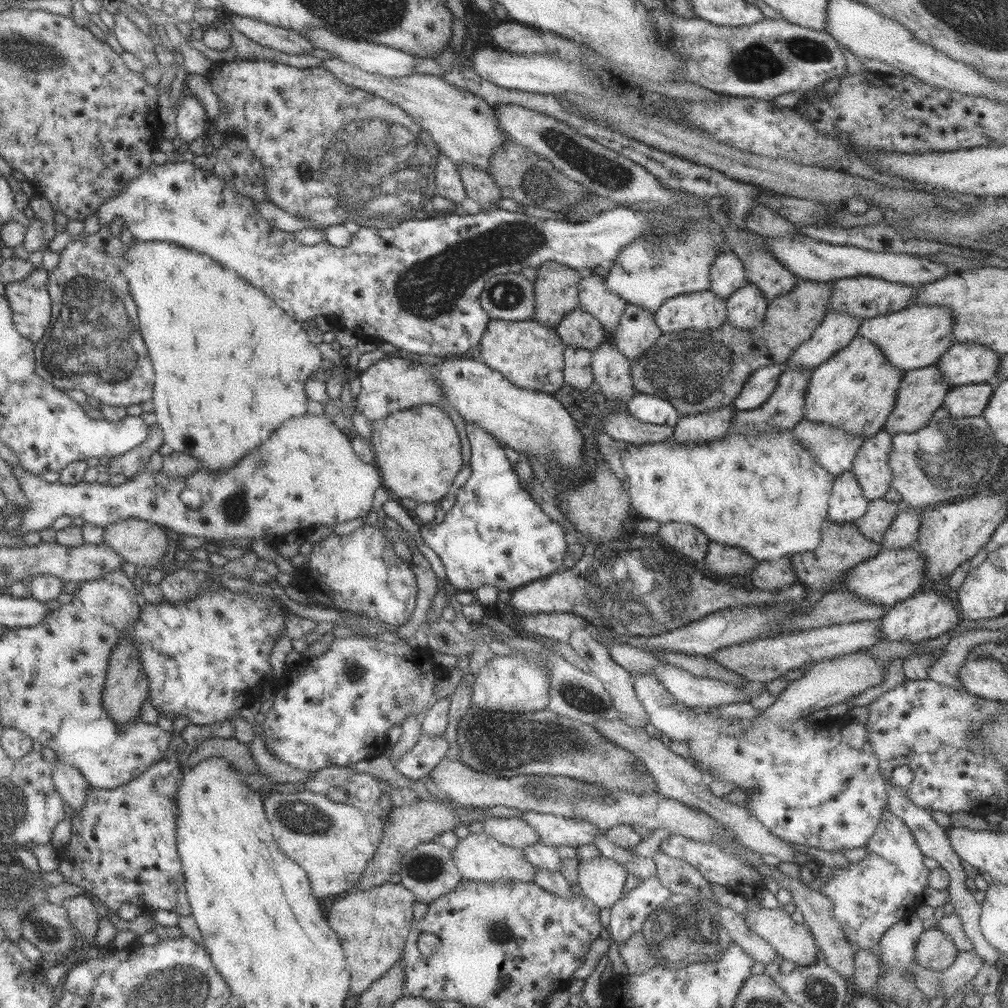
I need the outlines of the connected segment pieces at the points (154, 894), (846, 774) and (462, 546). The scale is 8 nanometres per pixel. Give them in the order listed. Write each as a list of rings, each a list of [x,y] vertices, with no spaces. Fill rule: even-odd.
[[[172,757],[158,761],[145,770],[138,778],[114,789],[90,787],[86,803],[73,812],[71,839],[60,852],[57,871],[66,883],[77,885],[96,900],[100,899],[105,908],[117,911],[122,903],[130,901],[144,911],[154,915],[157,909],[173,911],[178,916],[191,916],[191,905],[185,888],[185,874],[177,851],[176,796],[182,784],[182,766]]]
[[[635,674],[632,680],[638,700],[653,724],[672,741],[688,743],[691,762],[711,779],[735,783],[736,789],[746,792],[746,806],[773,835],[804,846],[844,852],[850,848],[866,846],[874,835],[878,821],[888,811],[888,788],[876,760],[866,726],[852,722],[847,726],[823,725],[816,729],[806,727],[805,717],[792,722],[788,728],[778,728],[770,720],[750,720],[720,714],[697,714],[691,707],[676,700],[653,674]]]
[[[471,423],[466,425],[472,447],[472,474],[456,491],[456,503],[445,512],[444,521],[421,528],[424,543],[436,552],[445,566],[447,582],[462,591],[474,592],[480,586],[490,584],[512,592],[524,584],[558,573],[568,548],[564,528],[548,516],[532,495],[522,488],[521,479],[508,461],[503,445],[478,426]]]

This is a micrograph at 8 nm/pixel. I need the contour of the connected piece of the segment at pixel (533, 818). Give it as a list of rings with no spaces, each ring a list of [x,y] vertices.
[[[522,811],[520,818],[532,826],[540,834],[540,842],[548,846],[568,845],[576,848],[582,844],[594,844],[594,837],[598,833],[605,833],[588,820],[534,811]]]

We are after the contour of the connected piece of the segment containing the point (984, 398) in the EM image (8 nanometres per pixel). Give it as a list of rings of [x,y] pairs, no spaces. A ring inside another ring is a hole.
[[[989,382],[952,387],[945,397],[942,408],[951,416],[981,416],[992,397],[993,390]]]

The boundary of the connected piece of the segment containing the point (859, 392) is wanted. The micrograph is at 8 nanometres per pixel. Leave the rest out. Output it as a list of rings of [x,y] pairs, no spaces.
[[[857,334],[856,338],[842,350],[835,352],[824,364],[812,370],[805,394],[803,419],[810,423],[823,423],[854,437],[872,437],[885,430],[887,419],[895,408],[897,389],[905,371],[888,362],[882,350],[870,340]]]

